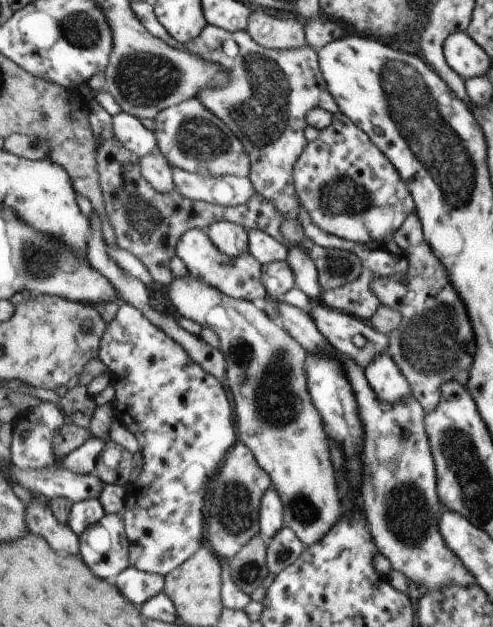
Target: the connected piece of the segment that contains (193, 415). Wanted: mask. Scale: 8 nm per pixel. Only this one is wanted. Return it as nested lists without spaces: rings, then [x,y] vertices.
[[[120,302],[115,318],[103,335],[98,357],[111,374],[115,391],[112,402],[114,418],[133,433],[143,453],[142,471],[135,483],[128,485],[121,513],[130,540],[130,563],[133,567],[165,577],[205,544],[206,514],[203,507],[206,506],[208,485],[238,441],[233,404],[219,379],[203,371],[181,345],[151,323],[139,308],[128,303]]]

